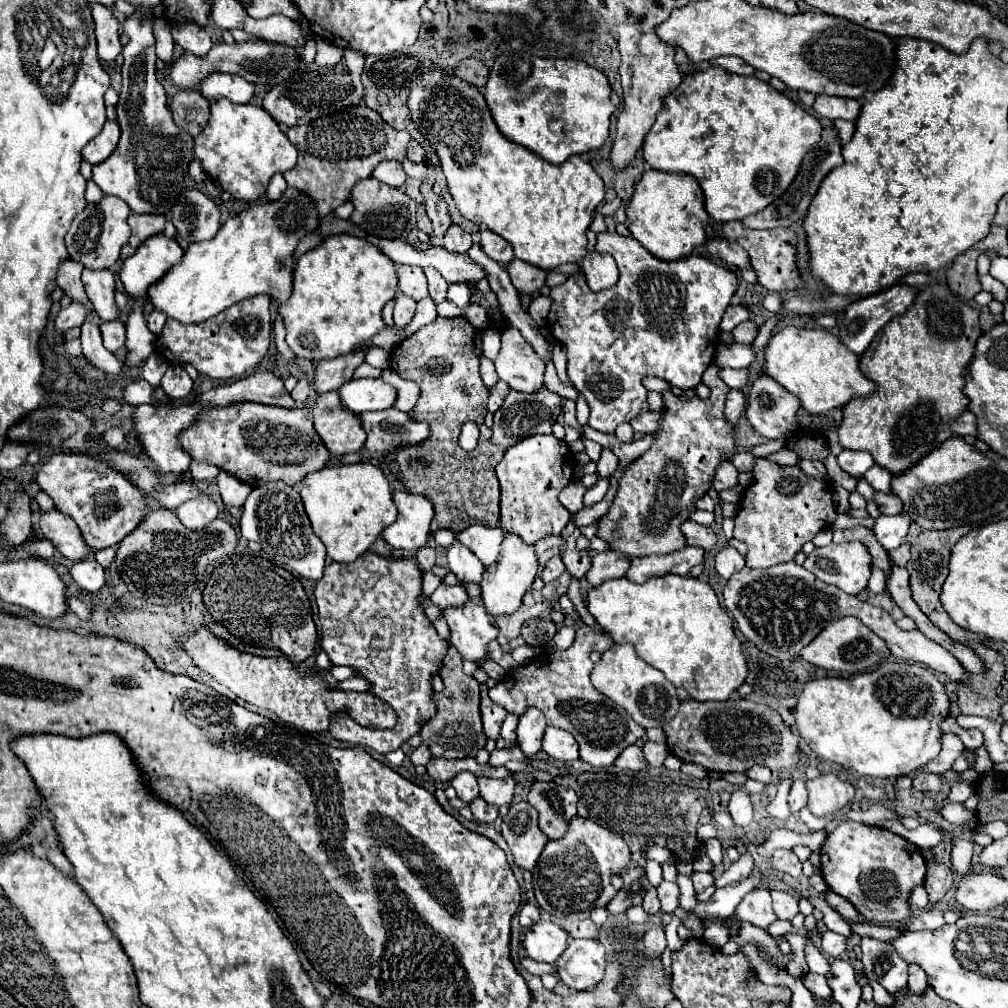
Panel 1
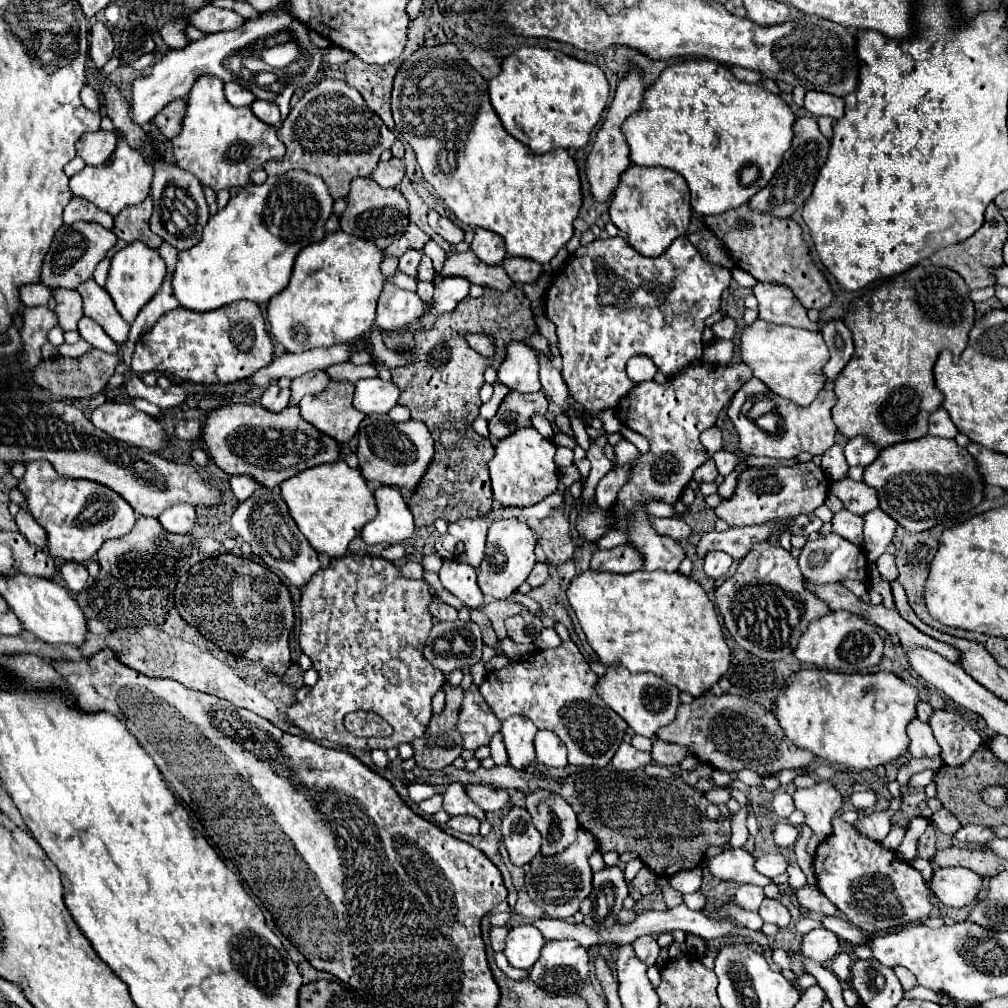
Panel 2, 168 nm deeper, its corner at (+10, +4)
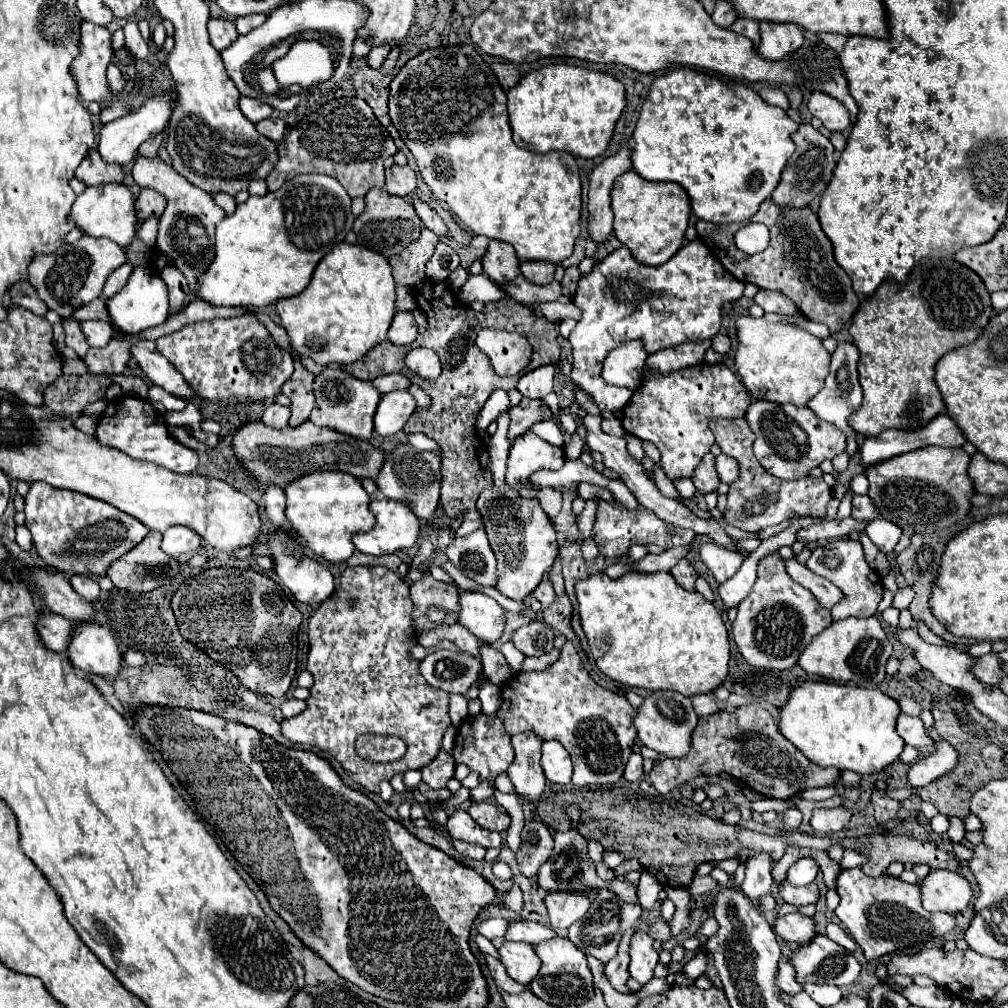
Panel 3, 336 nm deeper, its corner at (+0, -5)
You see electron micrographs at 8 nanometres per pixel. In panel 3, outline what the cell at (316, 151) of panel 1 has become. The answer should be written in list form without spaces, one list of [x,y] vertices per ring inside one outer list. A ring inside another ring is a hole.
[[[340,97],[304,117],[278,143],[280,161],[266,177],[268,189],[276,191],[284,181],[300,173],[322,173],[338,179],[348,195],[364,197],[372,187],[384,187],[384,159],[396,155],[396,145],[380,125],[370,105],[358,97]]]

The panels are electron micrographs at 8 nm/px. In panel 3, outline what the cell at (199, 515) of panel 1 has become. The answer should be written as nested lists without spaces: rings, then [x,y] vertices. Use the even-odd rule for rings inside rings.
[[[170,527],[166,533],[164,533],[164,539],[162,539],[162,549],[172,555],[172,557],[186,557],[186,555],[192,555],[194,551],[200,549],[200,535],[196,535],[196,531],[192,531],[190,527]]]

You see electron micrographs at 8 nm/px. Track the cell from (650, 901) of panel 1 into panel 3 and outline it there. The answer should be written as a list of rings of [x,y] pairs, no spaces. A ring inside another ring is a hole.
[[[626,931],[620,939],[620,945],[618,945],[618,955],[606,965],[606,975],[608,975],[608,981],[612,983],[612,987],[620,993],[628,993],[626,991],[626,981],[628,981],[628,947],[630,947],[630,941],[632,941],[632,935],[636,931]]]

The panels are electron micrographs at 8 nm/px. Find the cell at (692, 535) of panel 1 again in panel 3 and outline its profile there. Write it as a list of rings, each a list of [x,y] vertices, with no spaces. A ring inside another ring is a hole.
[[[600,501],[598,503],[598,511],[596,511],[596,523],[592,529],[592,539],[596,541],[600,555],[608,558],[617,558],[626,554],[630,549],[630,545],[638,543],[638,545],[648,545],[648,543],[656,543],[662,549],[670,549],[670,547],[686,547],[692,543],[694,539],[694,531],[690,529],[682,529],[682,527],[674,527],[662,519],[658,519],[650,509],[626,509],[620,503],[606,503]]]

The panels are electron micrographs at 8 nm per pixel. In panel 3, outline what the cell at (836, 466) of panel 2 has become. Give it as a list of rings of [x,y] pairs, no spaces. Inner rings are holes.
[[[842,341],[838,343],[836,351],[832,353],[832,365],[830,365],[830,373],[826,377],[826,385],[824,389],[814,397],[810,399],[808,407],[820,417],[820,419],[826,419],[834,425],[838,425],[842,431],[846,431],[848,435],[848,447],[846,447],[846,453],[852,457],[856,455],[858,451],[858,445],[856,445],[856,433],[848,427],[848,415],[852,415],[852,411],[856,411],[856,407],[860,407],[862,403],[862,387],[858,383],[858,361],[860,361],[860,351],[858,347],[854,347],[852,341]]]

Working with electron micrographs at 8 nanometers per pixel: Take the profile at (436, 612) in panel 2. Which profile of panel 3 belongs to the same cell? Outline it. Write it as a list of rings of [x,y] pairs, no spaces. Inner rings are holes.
[[[460,623],[437,625],[434,629],[422,633],[418,637],[418,643],[422,647],[428,647],[428,645],[436,645],[436,641],[440,641],[440,639],[450,639],[460,651],[468,651],[472,655],[480,655],[478,653],[478,645],[480,643],[476,643],[476,637],[466,627],[460,627]]]

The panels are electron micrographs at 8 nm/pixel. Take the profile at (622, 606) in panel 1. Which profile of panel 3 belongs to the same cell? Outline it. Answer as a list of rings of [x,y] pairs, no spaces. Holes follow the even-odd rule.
[[[604,573],[590,575],[576,583],[576,597],[592,657],[606,677],[648,691],[672,689],[686,697],[710,693],[724,683],[728,675],[730,643],[722,615],[698,591],[684,591],[670,573],[626,573],[620,579],[610,579]]]

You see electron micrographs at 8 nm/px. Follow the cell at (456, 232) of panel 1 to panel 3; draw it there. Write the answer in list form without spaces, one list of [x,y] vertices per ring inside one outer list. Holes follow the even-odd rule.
[[[416,199],[414,201],[414,207],[416,207],[416,211],[418,211],[418,215],[422,217],[422,221],[426,223],[426,227],[430,229],[430,231],[434,231],[438,237],[444,237],[446,233],[448,233],[448,229],[446,229],[446,223],[442,221],[442,217],[428,205],[428,203],[424,203],[424,201],[420,201],[420,199]]]

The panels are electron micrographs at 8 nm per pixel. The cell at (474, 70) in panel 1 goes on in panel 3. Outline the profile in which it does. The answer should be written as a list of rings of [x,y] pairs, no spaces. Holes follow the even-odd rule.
[[[494,63],[492,71],[496,73],[498,83],[502,85],[504,91],[512,89],[520,81],[520,73],[518,73],[518,69],[516,69],[514,63]]]

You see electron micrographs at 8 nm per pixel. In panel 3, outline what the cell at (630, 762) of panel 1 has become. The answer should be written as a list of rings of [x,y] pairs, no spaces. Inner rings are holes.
[[[632,753],[628,763],[626,763],[626,771],[624,771],[624,779],[628,781],[640,781],[644,777],[642,771],[642,755],[640,753]]]

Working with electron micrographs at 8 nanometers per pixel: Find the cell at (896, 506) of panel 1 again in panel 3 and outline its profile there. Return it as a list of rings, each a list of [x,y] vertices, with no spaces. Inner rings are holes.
[[[854,495],[852,517],[856,517],[858,521],[872,521],[878,517],[878,511],[876,511],[876,507],[872,507],[868,495]]]

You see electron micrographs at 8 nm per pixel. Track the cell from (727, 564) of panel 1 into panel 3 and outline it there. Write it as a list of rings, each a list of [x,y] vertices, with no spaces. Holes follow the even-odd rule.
[[[702,543],[700,557],[706,563],[706,567],[714,573],[718,583],[728,581],[742,565],[742,555],[738,551],[732,551],[728,547],[722,547],[716,543]]]

